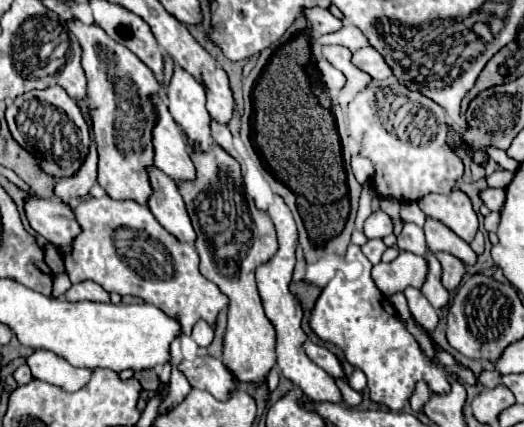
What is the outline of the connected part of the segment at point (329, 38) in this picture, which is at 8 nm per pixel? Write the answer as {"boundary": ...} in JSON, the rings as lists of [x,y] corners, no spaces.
{"boundary":[[[346,23],[342,29],[334,31],[334,33],[326,33],[322,37],[316,39],[320,45],[342,45],[342,47],[348,47],[350,51],[356,51],[364,45],[368,45],[366,37],[360,33],[360,29],[356,29],[354,25]]]}

